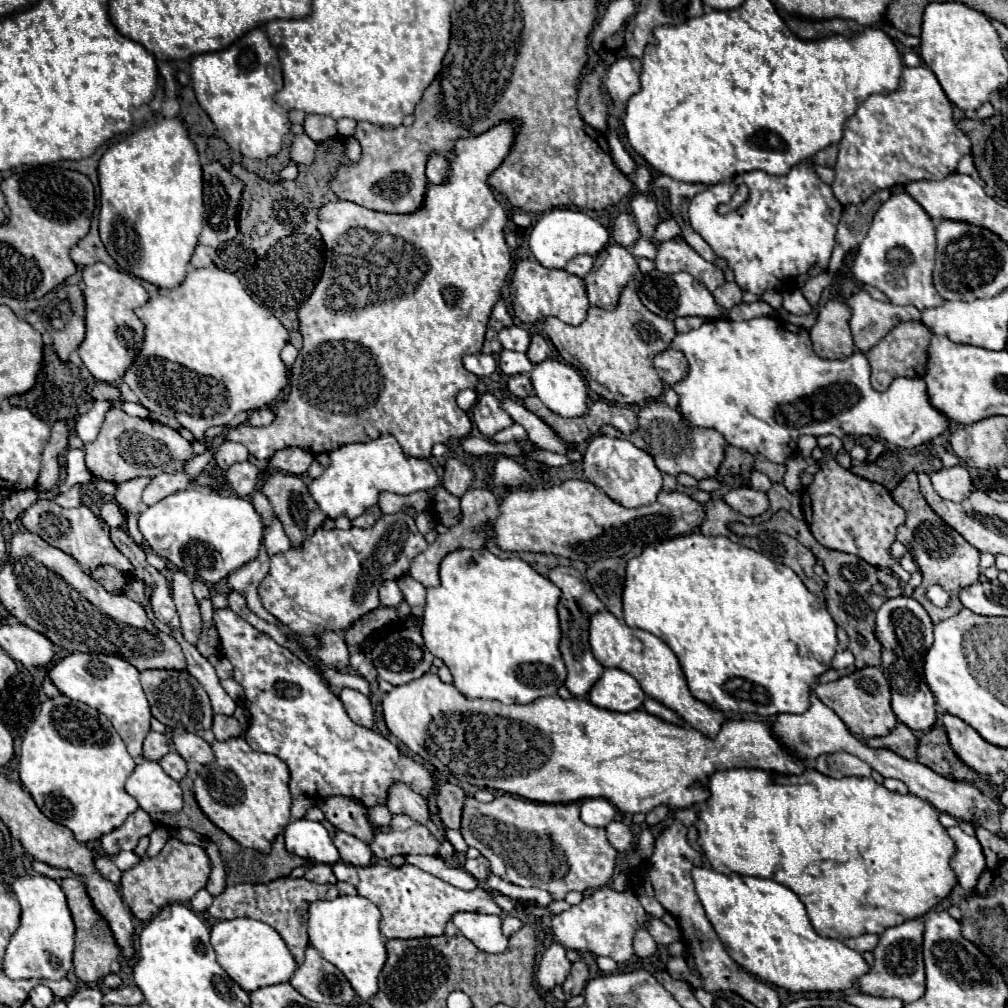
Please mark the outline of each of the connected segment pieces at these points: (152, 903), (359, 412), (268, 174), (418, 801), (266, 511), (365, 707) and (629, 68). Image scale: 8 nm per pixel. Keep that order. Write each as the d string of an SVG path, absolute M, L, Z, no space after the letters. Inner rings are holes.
M170 838L162 852L122 872L122 898L130 906L138 920L150 920L162 906L174 902L190 902L200 888L206 886L210 876L210 858L204 848L196 844L184 844L178 838Z
M504 122L504 124L498 124L498 126L490 128L488 132L480 134L480 136L456 140L456 158L450 162L450 180L442 186L428 186L424 206L422 206L422 210L418 210L414 214L400 216L400 214L374 212L374 210L368 210L364 206L358 206L358 204L346 202L346 200L328 202L318 210L318 230L320 230L322 240L326 244L326 262L324 262L324 274L320 276L314 292L310 294L310 298L306 300L306 304L298 312L300 334L304 338L304 346L302 346L302 354L298 354L294 366L290 368L290 394L288 394L288 400L276 410L276 418L270 426L256 428L256 426L250 426L250 424L242 424L242 426L228 432L228 436L226 436L228 440L242 442L254 458L266 460L266 458L272 458L274 452L290 448L290 446L298 446L298 448L302 448L310 454L320 454L320 452L332 452L332 450L336 450L336 448L340 448L348 442L364 442L364 440L372 440L372 438L376 438L384 432L390 432L400 442L404 454L408 454L408 456L428 456L430 458L430 450L432 450L434 444L440 442L440 444L450 446L452 440L462 440L470 434L472 422L470 422L468 414L456 404L456 394L462 388L474 388L478 384L478 376L474 376L472 372L468 372L464 368L462 354L482 350L488 316L492 312L492 306L500 298L500 290L502 290L502 286L506 282L506 276L510 272L510 266L512 266L510 250L508 250L508 244L504 240L504 226L506 226L508 218L506 218L504 208L494 198L490 186L486 184L486 178L508 156L512 138L514 138L514 124ZM352 228L366 228L366 230L372 230L372 232L378 232L378 234L392 234L396 238L370 238L372 242L362 240L360 244L354 246L354 238L350 236Z
M292 134L286 136L286 142L284 142L282 150L276 156L270 156L266 160L250 160L250 158L244 158L244 160L240 160L240 164L246 170L258 174L260 178L264 178L268 182L278 182L280 180L278 172L290 162L290 144L292 144L292 138L294 138Z
M396 784L392 792L388 792L388 810L392 814L406 814L418 824L428 824L430 812L428 812L428 800L420 794L412 792L406 784Z
M254 494L254 496L252 496L252 504L254 504L254 508L264 516L264 524L268 526L268 524L270 524L270 518L272 518L272 506L270 506L268 498L266 498L264 494Z
M342 688L340 690L340 700L342 700L348 716L356 724L364 724L364 726L372 728L374 718L372 718L372 704L370 704L368 696L364 696L362 692L352 690L352 688Z
M626 56L626 58L616 60L610 66L606 80L604 80L612 100L614 102L628 102L630 96L638 94L642 90L640 74L642 74L642 62L638 58Z

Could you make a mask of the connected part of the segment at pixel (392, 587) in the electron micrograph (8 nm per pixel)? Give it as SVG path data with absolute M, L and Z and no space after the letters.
M386 580L386 582L380 586L380 602L382 602L382 606L392 606L392 608L396 608L402 600L404 600L404 596L402 596L396 580Z

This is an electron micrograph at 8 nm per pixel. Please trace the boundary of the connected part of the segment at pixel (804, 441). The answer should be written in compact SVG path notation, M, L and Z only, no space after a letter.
M800 436L800 440L798 440L798 452L804 458L810 458L814 448L816 448L816 438L814 436Z

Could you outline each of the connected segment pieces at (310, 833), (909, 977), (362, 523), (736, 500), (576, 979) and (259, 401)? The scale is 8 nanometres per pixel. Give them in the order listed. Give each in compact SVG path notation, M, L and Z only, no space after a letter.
M306 818L294 820L286 828L286 850L304 860L336 864L340 860L340 852L336 850L330 832L320 824Z
M910 920L896 928L888 928L880 936L878 946L874 948L874 964L872 964L870 972L858 980L860 990L870 996L900 998L906 1004L922 998L926 992L922 940L924 940L924 924L920 920Z
M372 506L372 508L368 508L362 516L354 518L354 520L352 520L352 526L358 526L358 528L370 528L370 526L374 526L374 524L380 520L380 516L382 516L380 508L378 508L378 506Z
M740 486L730 490L724 496L724 502L744 516L760 516L762 512L768 510L768 496L764 492L752 490L750 486Z
M574 962L572 972L570 972L568 980L562 984L562 988L568 996L578 996L578 994L582 994L586 982L588 982L588 966L584 962Z
M212 266L212 268L188 268L188 274L186 274L186 278L184 278L184 282L180 286L170 288L166 292L158 292L156 296L152 296L148 300L148 304L136 308L136 316L144 322L144 342L142 342L142 348L140 348L138 356L134 358L134 362L124 372L122 380L140 398L140 404L144 408L154 410L154 412L162 412L166 416L174 416L184 428L188 428L196 436L196 440L204 438L206 428L228 424L238 412L250 412L250 410L258 410L258 408L270 404L280 394L280 390L286 386L286 382L288 382L288 372L286 372L286 368L284 368L284 364L280 360L280 350L288 342L288 330L270 312L266 312L262 306L258 306L246 294L246 290L242 288L242 284L238 282L238 278L232 272L220 270L216 266Z

